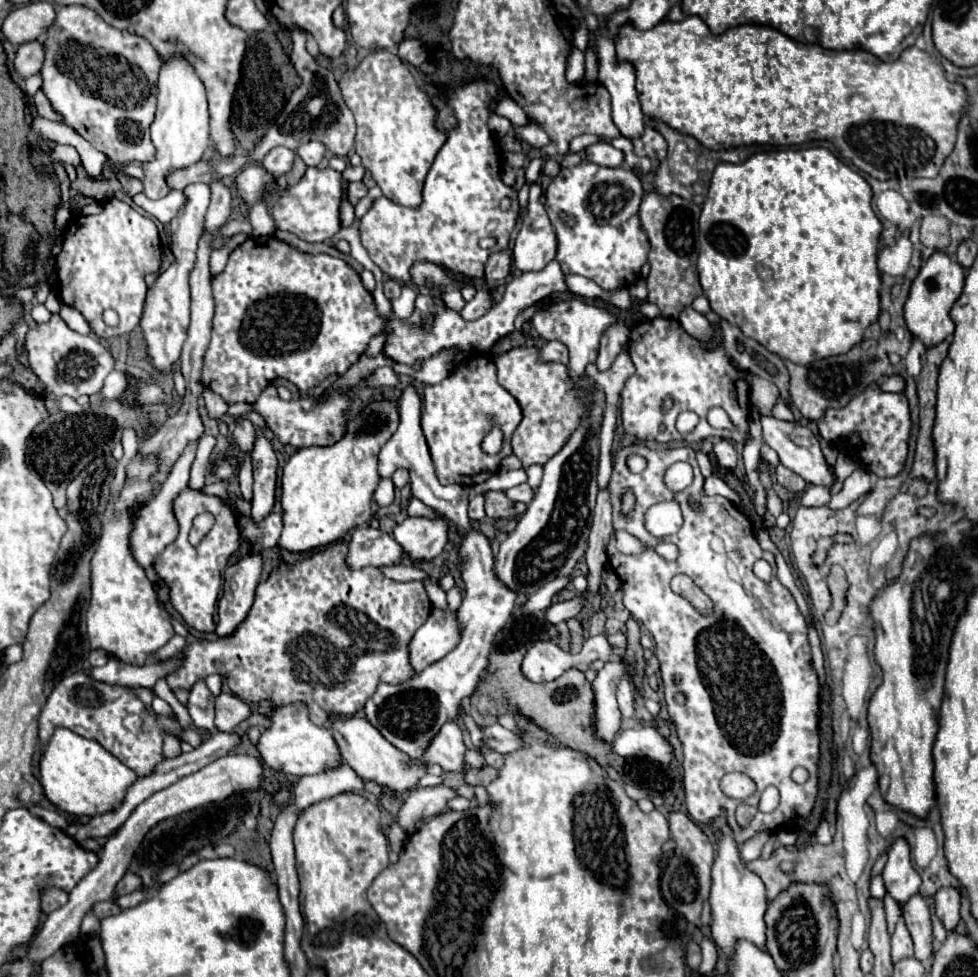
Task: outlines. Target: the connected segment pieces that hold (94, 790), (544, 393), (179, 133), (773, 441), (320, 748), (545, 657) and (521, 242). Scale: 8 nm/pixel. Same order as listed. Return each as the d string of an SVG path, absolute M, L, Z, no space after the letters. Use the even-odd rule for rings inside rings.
M55 728L39 760L39 782L45 796L59 810L75 816L95 816L107 812L107 808L115 808L115 804L123 800L123 788L127 788L131 780L135 780L135 772L121 764L99 742L87 740L67 728Z
M513 348L501 356L497 356L497 378L499 384L517 398L523 420L519 428L513 432L513 454L523 462L523 468L531 464L545 464L559 448L567 442L567 436L577 428L579 416L583 414L581 394L589 386L589 382L569 382L567 366L563 364L541 364L537 362L537 348Z
M173 54L161 64L159 74L159 96L157 96L157 114L151 124L151 140L157 148L157 156L153 162L141 164L145 170L145 196L151 200L159 200L169 194L165 184L165 176L177 168L185 168L203 158L205 150L211 144L211 128L209 128L209 108L207 108L207 92L197 76L195 68L183 54Z
M761 416L761 426L763 426L763 440L765 440L765 444L769 444L773 450L777 450L783 466L787 466L789 470L797 472L807 484L825 486L825 488L831 488L835 484L835 472L827 464L820 443L817 442L817 438L813 436L813 432L809 428L801 426L799 422L791 424L791 422L777 420L773 416L771 418Z
M305 702L287 704L275 710L269 728L261 734L257 742L257 750L261 754L261 762L277 772L285 772L289 776L305 776L317 774L325 766L341 760L339 748L331 736L331 732L323 726L315 726L309 718L309 706Z
M535 642L523 660L523 674L531 682L547 682L559 678L567 668L585 668L579 654L561 650L553 642Z
M533 184L529 190L529 206L523 218L523 226L515 238L513 248L513 264L521 272L543 270L557 252L555 244L555 230L547 220L547 212L539 202L541 184Z

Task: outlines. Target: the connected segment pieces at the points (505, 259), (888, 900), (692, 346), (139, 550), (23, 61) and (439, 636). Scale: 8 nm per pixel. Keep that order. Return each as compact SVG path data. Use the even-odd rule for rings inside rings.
M495 252L485 264L485 280L505 280L509 274L511 256L507 252Z
M885 894L885 910L887 910L887 928L889 928L889 934L891 934L895 930L897 920L901 918L899 902L895 898L891 898L891 894Z
M653 318L637 324L631 330L629 354L635 364L635 374L625 382L621 390L621 422L627 434L639 440L657 440L657 442L687 442L695 444L705 438L729 438L737 446L743 446L749 436L749 388L753 376L761 376L769 382L775 382L781 394L783 404L791 404L789 396L789 372L785 362L763 348L759 342L745 338L743 332L721 320L723 340L715 348L705 348L697 338L689 336L685 328L675 318ZM737 344L743 344L743 352L737 350ZM665 398L673 400L673 406L665 412ZM709 406L721 406L731 422L737 426L735 432L717 430L707 424ZM681 412L695 412L699 424L689 436L683 436L675 428L675 420Z
M197 442L195 444L189 444L183 452L183 456L175 462L175 466L171 468L171 474L169 478L165 480L161 492L149 500L139 512L137 516L133 516L133 530L131 530L131 536L129 536L129 548L131 548L131 554L135 558L135 562L141 566L141 568L147 568L153 564L153 558L167 546L175 540L179 528L177 528L177 520L173 516L173 498L183 490L187 488L189 484L189 470L191 470L191 464L193 464L193 458L195 458L195 448L197 448Z
M31 40L19 46L15 54L15 68L23 78L27 78L41 70L43 60L45 60L45 44L39 40Z
M433 610L427 618L427 622L415 632L415 636L409 642L409 662L411 668L415 670L415 674L423 672L427 666L431 666L433 662L441 660L451 648L455 648L455 644L459 642L459 626L455 624L455 612L447 612L447 610Z

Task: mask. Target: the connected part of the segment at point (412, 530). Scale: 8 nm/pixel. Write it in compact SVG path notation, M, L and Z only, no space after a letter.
M441 516L437 520L407 518L395 526L393 538L403 546L405 554L411 562L431 562L435 556L439 556L443 552L443 548L447 544L447 522Z

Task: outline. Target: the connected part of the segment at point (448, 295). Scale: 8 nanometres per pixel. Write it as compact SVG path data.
M449 288L449 292L445 290L443 294L439 294L439 298L441 298L441 300L445 302L445 306L451 308L451 310L461 310L463 304L465 304L465 300L461 298L461 292L459 292L457 288Z

